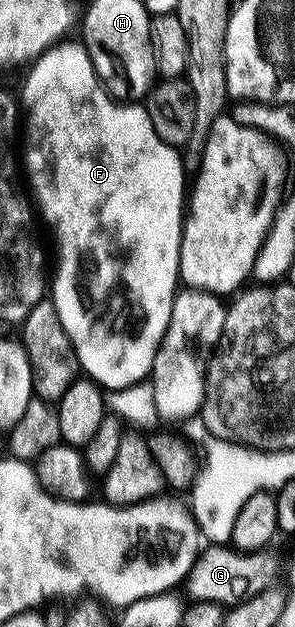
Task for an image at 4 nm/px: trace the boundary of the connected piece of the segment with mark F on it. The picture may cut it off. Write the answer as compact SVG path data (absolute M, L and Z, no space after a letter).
M63 40L50 46L45 53L34 59L30 67L32 70L28 72L27 79L23 82L21 106L25 111L25 118L27 114L27 151L24 154L22 151L21 162L22 165L23 162L27 165L25 178L26 181L27 178L31 181L30 193L33 195L34 205L41 218L41 213L43 213L44 220L55 229L55 242L59 245L59 267L55 270L55 283L52 286L50 283L49 286L50 301L55 303L57 316L61 316L61 324L73 344L82 373L106 391L119 390L126 386L137 385L150 375L151 366L155 362L155 354L167 331L173 300L181 282L179 245L183 239L185 217L185 188L183 192L185 167L180 151L176 147L165 144L165 140L157 136L153 128L153 120L149 120L146 109L139 104L124 104L112 98L107 87L95 75L95 69L85 47L78 41L67 41Z

